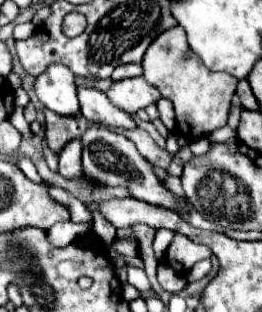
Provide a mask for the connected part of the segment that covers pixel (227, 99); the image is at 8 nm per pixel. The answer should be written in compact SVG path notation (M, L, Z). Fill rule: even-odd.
M179 25L167 29L153 41L153 45L149 45L143 57L143 69L143 77L161 91L161 97L169 99L175 105L177 131L183 137L195 141L197 137L205 137L213 129L227 125L227 113L237 87L237 79L229 73L209 71L201 63L201 59L191 53L185 31Z

